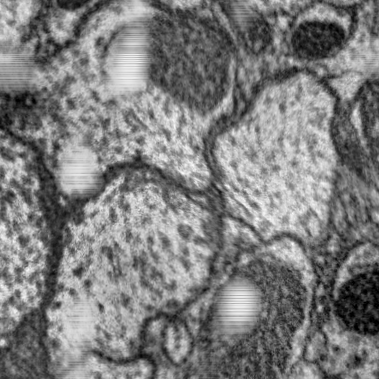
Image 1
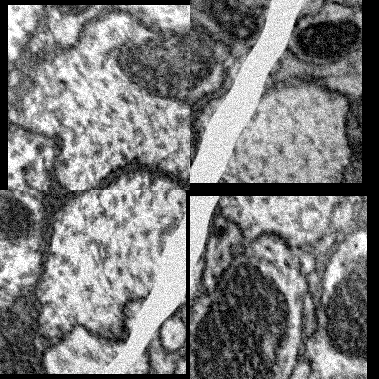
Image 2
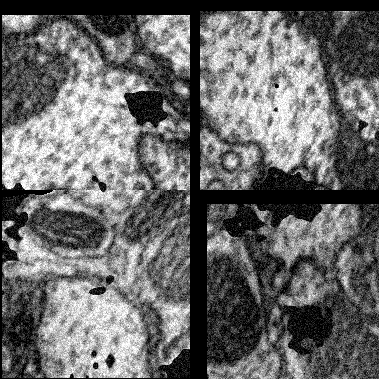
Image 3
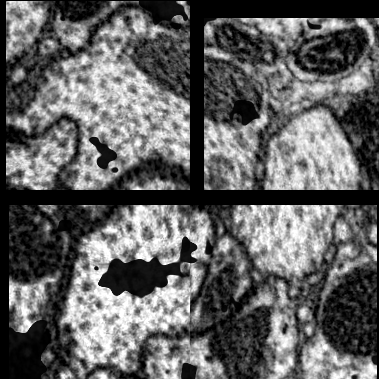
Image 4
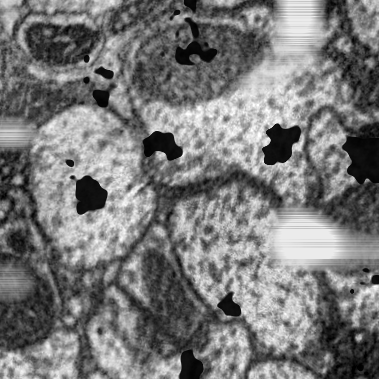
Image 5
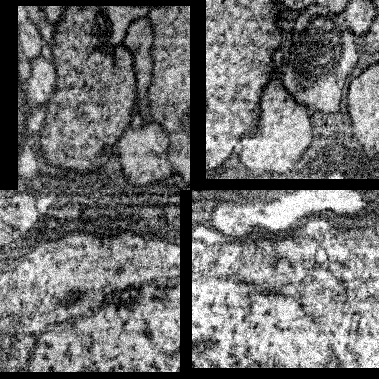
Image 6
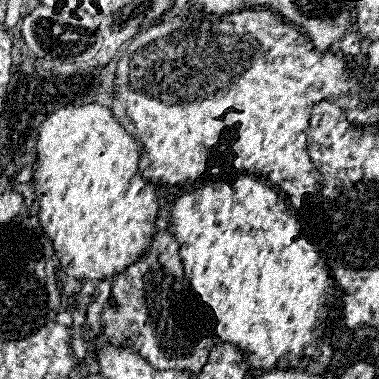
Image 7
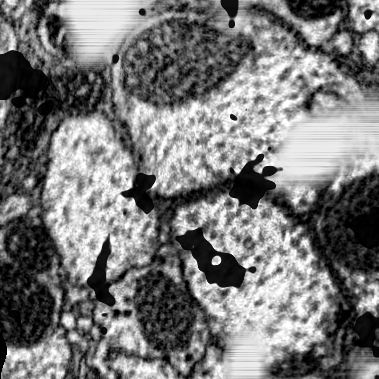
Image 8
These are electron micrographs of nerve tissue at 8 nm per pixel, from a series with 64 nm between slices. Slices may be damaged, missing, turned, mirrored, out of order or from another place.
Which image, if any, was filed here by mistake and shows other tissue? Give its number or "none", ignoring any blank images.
6

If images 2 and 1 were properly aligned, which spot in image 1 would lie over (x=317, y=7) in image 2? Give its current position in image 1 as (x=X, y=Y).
(x=306, y=7)

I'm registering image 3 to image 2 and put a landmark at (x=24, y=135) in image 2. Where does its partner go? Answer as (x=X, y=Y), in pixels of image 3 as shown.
(x=185, y=150)

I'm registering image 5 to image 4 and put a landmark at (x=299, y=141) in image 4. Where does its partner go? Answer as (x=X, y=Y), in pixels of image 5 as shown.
(x=100, y=125)

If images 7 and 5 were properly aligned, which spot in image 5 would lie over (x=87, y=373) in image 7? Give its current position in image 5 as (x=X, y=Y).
(x=91, y=375)

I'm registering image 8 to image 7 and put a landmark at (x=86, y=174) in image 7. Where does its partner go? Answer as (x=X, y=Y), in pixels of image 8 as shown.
(x=88, y=184)

